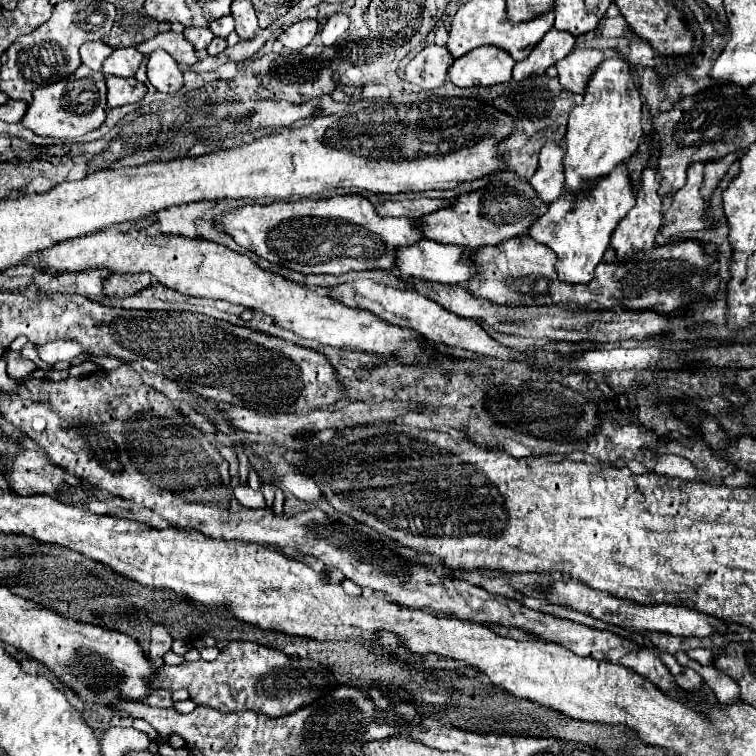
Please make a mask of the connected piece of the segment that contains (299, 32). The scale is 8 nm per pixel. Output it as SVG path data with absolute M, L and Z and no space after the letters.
M307 18L307 20L299 20L299 22L291 24L287 30L283 30L279 34L279 40L283 46L297 50L297 48L307 46L315 34L317 34L317 20Z

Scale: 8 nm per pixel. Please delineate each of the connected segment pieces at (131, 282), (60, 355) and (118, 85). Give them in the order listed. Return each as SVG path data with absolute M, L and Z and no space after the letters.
M147 272L143 274L113 274L107 276L103 282L103 292L109 298L121 300L127 296L135 296L137 292L141 292L143 288L151 286L151 276Z
M47 342L47 346L37 346L39 358L47 364L55 362L71 362L77 354L83 352L81 344L75 342Z
M105 76L105 80L107 80L107 104L111 108L139 102L147 94L147 86L137 82L135 78Z

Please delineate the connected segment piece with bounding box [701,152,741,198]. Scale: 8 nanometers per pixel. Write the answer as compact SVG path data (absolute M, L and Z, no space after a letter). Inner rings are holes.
M733 152L733 154L727 154L727 156L721 158L721 160L711 160L711 162L705 164L705 180L703 180L703 186L701 186L701 194L703 194L705 198L711 196L711 192L717 188L717 184L719 184L721 178L723 178L723 174L725 174L727 168L737 160L739 154L741 154L741 152Z

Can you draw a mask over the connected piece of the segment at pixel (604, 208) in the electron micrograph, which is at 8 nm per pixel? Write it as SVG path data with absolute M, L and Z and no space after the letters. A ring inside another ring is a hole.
M625 162L619 164L607 176L601 176L587 194L565 190L555 202L549 204L549 210L531 226L529 236L549 246L557 254L559 280L569 284L587 284L593 280L595 266L601 262L615 226L633 208L633 204L633 182Z

